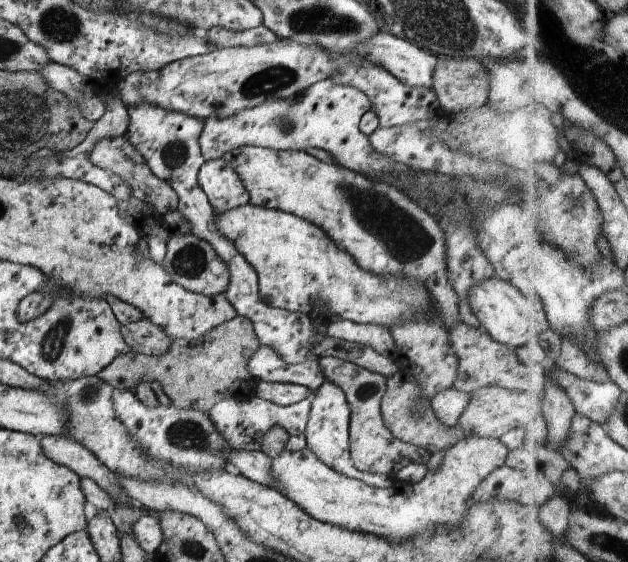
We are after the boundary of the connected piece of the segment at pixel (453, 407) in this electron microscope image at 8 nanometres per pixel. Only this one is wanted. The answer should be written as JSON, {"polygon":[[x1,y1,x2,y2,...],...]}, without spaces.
{"polygon":[[452,386,439,392,431,400,430,405,440,421,446,426,453,427,467,409,471,396,471,392,459,391]]}

